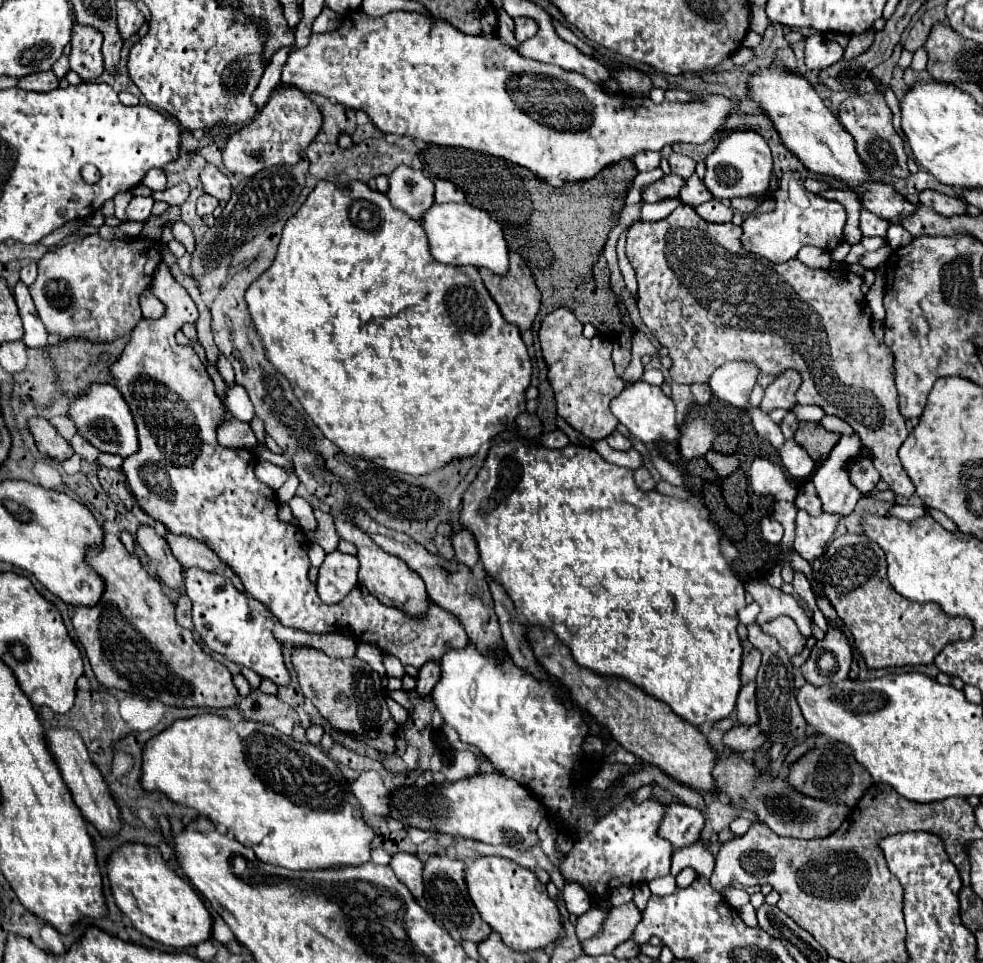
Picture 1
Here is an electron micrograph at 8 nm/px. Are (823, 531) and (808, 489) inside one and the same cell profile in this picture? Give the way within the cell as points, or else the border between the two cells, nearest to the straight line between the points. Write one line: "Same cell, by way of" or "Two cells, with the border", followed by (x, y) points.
Two cells, with the border (798, 509), (805, 510), (805, 512), (807, 512), (807, 514), (812, 517), (821, 516), (821, 514), (824, 513)

